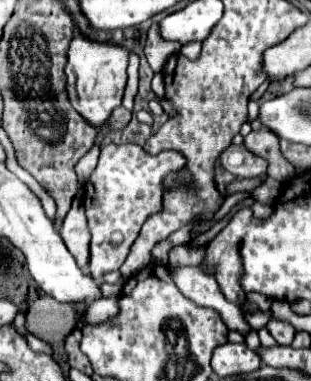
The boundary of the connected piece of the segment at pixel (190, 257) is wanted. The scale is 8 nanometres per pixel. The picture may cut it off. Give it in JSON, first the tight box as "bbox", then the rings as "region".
{"bbox":[170,245,204,265],"region":[[[182,245],[182,247],[172,249],[170,265],[200,265],[202,257],[204,257],[204,249],[202,247],[188,249],[188,245]]]}

